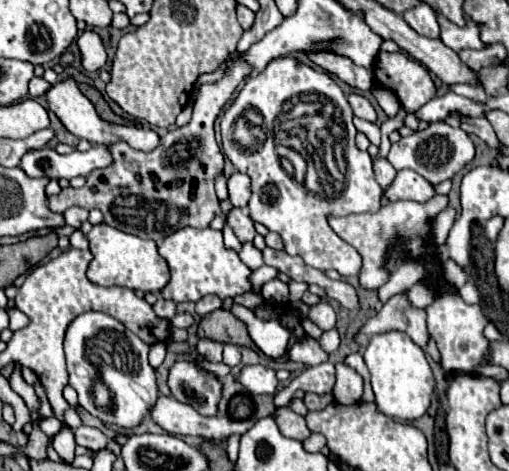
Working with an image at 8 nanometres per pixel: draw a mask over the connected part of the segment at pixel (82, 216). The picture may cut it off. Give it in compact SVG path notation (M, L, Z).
M71 207L71 209L67 209L67 211L63 213L65 223L71 225L71 227L75 227L75 229L79 229L79 227L87 221L87 215L89 215L89 211L83 209L83 207Z

